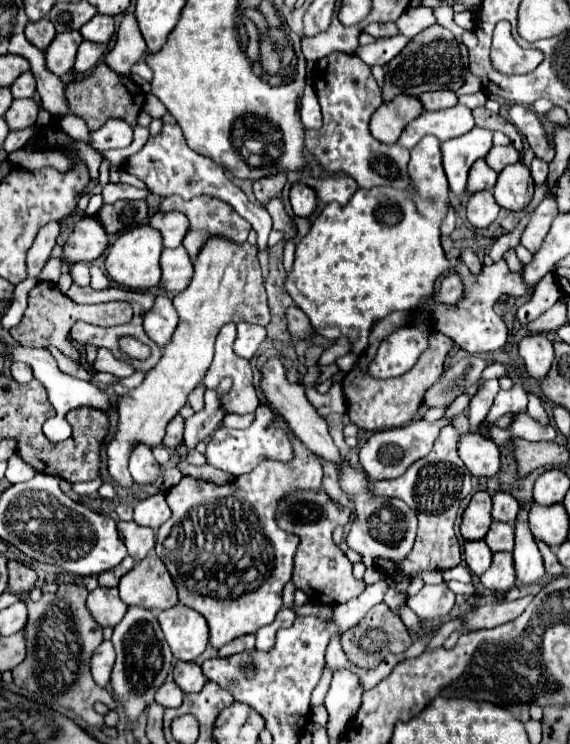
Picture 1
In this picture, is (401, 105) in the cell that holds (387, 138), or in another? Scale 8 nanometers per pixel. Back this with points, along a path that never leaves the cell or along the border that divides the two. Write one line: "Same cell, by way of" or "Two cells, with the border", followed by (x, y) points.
Same cell, by way of (397, 122)

